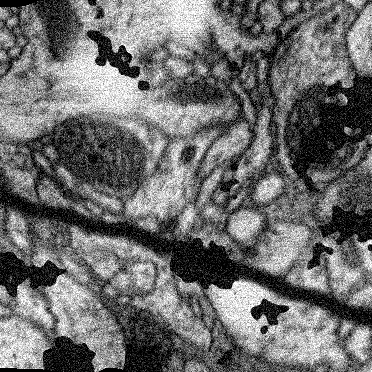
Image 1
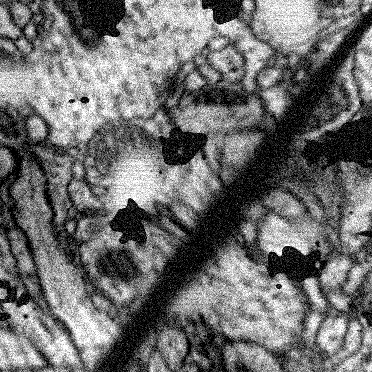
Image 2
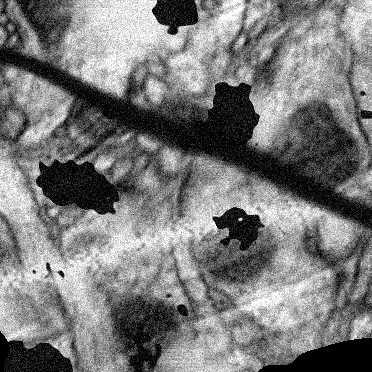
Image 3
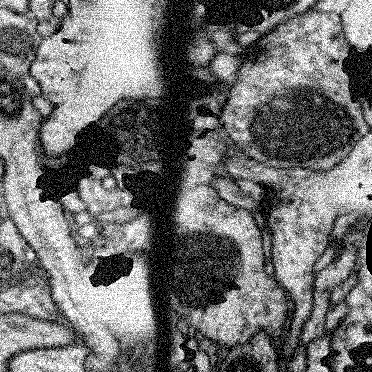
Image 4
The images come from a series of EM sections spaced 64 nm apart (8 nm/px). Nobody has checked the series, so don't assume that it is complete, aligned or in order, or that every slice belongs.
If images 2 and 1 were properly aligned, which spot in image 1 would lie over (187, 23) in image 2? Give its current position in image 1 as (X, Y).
(157, 4)

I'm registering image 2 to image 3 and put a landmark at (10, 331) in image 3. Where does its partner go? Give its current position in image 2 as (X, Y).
(13, 356)

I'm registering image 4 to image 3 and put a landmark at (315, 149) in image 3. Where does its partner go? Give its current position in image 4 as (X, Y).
(309, 116)

